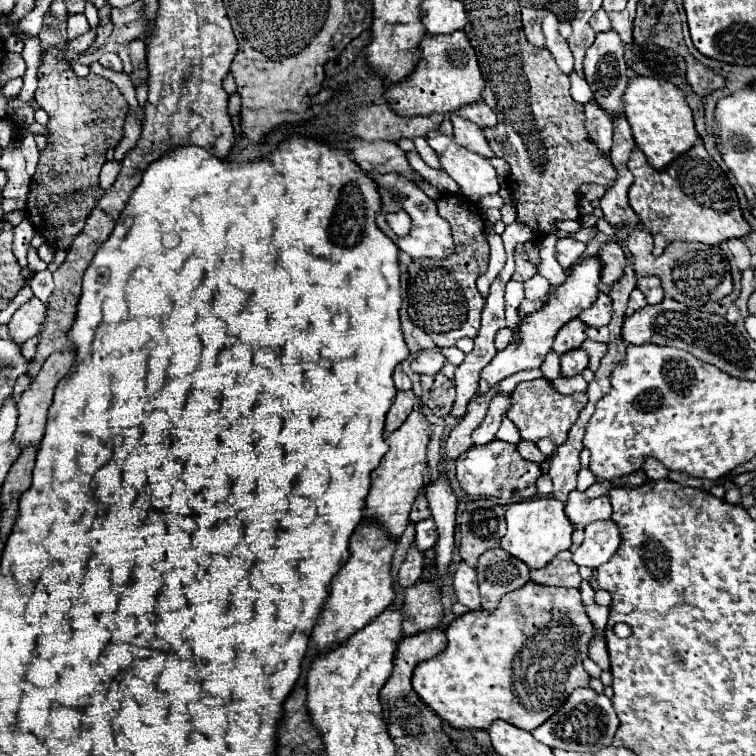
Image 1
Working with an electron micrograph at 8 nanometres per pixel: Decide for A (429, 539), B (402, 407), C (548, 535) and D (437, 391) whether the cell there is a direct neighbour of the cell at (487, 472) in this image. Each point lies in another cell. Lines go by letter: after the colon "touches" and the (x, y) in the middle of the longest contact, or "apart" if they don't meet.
A: apart
B: apart
C: touches (529, 497)
D: apart

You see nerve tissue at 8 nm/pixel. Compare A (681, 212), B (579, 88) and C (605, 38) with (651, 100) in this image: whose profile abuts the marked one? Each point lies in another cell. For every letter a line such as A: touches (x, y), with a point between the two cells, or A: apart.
A: touches (668, 163)
B: apart
C: touches (623, 94)

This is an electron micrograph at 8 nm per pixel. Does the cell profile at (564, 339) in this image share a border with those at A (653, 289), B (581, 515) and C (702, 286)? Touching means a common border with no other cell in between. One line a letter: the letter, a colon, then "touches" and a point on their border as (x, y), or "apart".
A: apart
B: apart
C: apart

